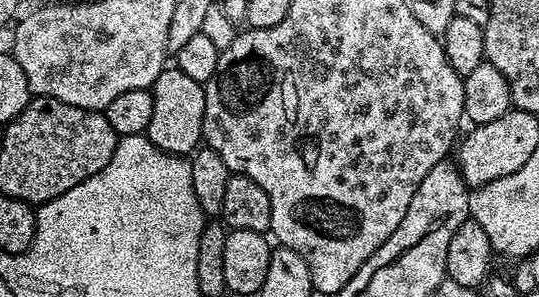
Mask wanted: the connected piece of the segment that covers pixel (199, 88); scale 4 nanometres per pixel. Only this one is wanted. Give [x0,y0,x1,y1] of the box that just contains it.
[145,65,205,157]

